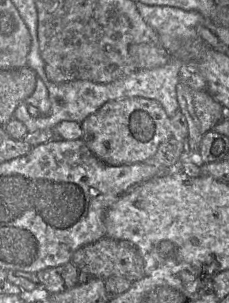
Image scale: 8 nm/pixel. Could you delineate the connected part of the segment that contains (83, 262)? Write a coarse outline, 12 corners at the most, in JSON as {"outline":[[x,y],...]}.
{"outline":[[107,236],[74,252],[93,278],[142,279],[133,243]]}

